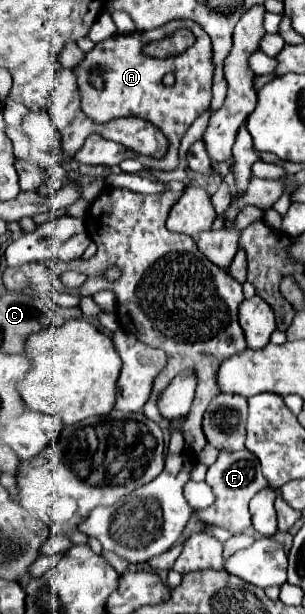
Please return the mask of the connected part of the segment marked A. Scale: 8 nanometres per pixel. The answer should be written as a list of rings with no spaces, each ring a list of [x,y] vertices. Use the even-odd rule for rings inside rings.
[[[188,19],[170,21],[168,25],[162,25],[158,29],[146,31],[146,33],[128,33],[128,35],[114,35],[110,39],[104,39],[96,43],[92,51],[86,53],[84,61],[72,69],[78,79],[80,89],[80,107],[86,117],[90,117],[94,123],[108,123],[116,117],[128,117],[138,115],[134,111],[140,111],[140,117],[146,121],[152,121],[160,131],[168,137],[170,149],[164,157],[164,161],[152,161],[150,157],[142,157],[140,163],[146,169],[160,169],[160,171],[172,171],[178,165],[178,145],[188,127],[208,109],[212,101],[212,81],[214,81],[214,65],[212,65],[212,45],[210,37],[204,33],[204,29]],[[176,29],[190,29],[196,35],[196,43],[188,47],[184,53],[166,57],[166,59],[154,59],[140,55],[140,39],[160,39]],[[100,67],[104,71],[104,89],[96,91],[92,85],[88,85],[88,69]],[[164,73],[174,73],[176,83],[172,87],[166,87],[162,83]]]

